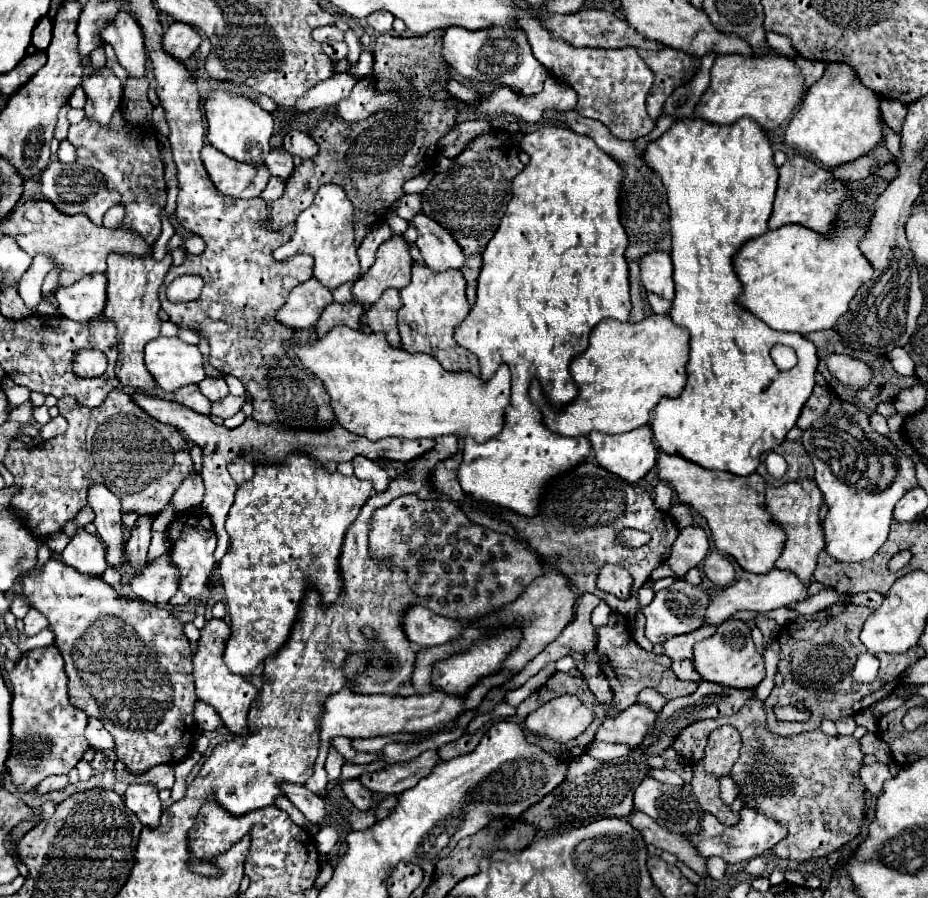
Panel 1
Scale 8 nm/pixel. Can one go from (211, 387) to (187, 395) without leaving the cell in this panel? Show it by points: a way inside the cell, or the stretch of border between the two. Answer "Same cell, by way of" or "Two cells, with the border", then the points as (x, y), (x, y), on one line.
Two cells, with the border (198, 385), (198, 388), (200, 388), (202, 394), (204, 394), (204, 396), (206, 396), (206, 398), (208, 398), (208, 400), (210, 400), (211, 403)

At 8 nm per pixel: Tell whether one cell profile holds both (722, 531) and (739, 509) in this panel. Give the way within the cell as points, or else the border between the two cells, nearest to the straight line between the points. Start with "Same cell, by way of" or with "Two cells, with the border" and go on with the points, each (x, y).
Same cell, by way of (734, 524)

